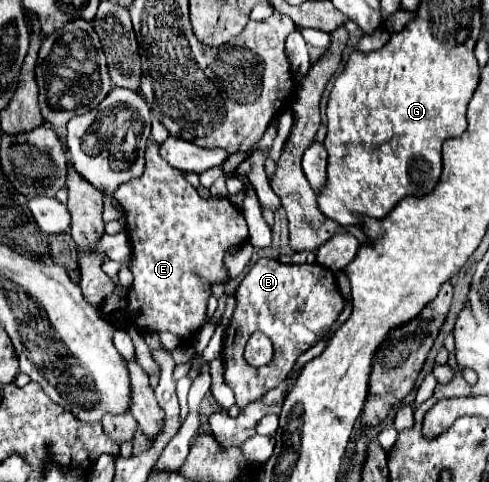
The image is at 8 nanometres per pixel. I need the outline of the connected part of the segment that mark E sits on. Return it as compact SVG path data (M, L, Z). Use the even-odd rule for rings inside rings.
M150 137L146 147L146 165L144 173L128 183L122 183L114 199L122 205L126 217L126 231L132 239L134 255L130 263L130 271L134 275L134 283L128 291L128 311L138 327L148 331L170 331L180 337L182 343L188 343L200 327L206 323L206 301L210 297L212 283L228 283L228 271L222 263L224 253L232 247L238 247L248 241L248 225L242 211L232 205L226 197L210 197L202 199L198 191L184 179L182 171L176 167L168 167L164 159L160 159L158 143Z

